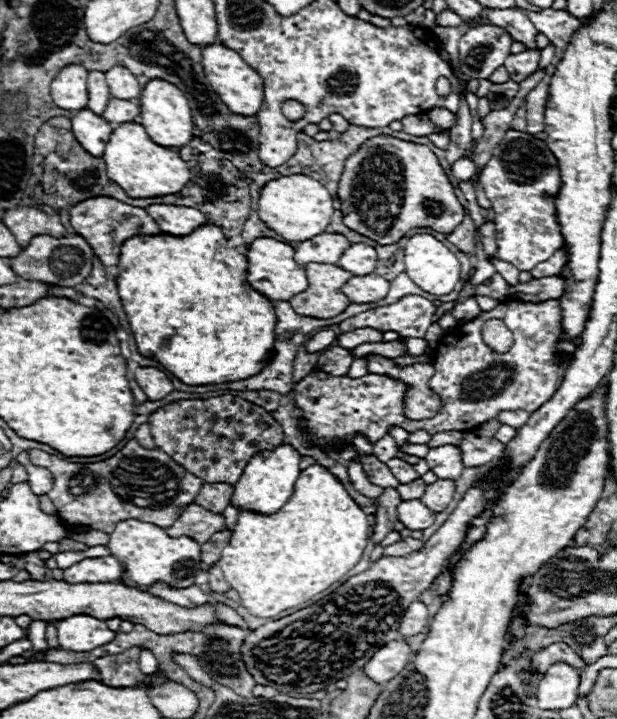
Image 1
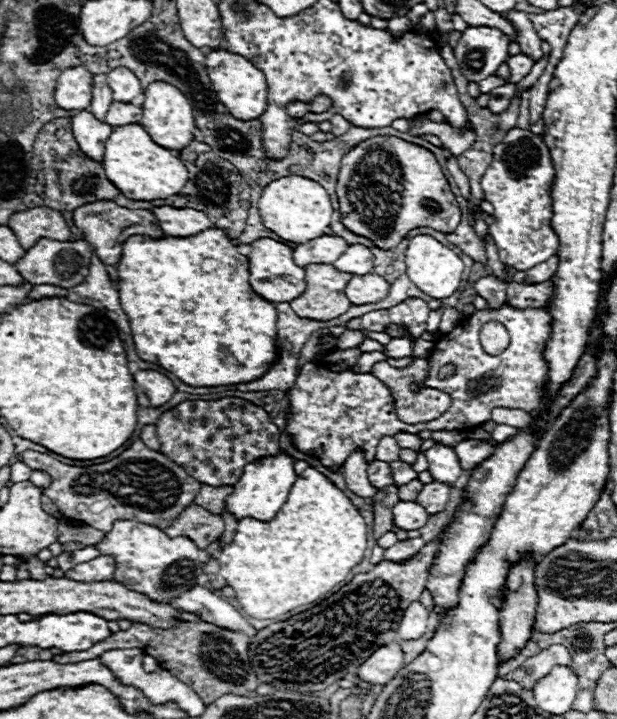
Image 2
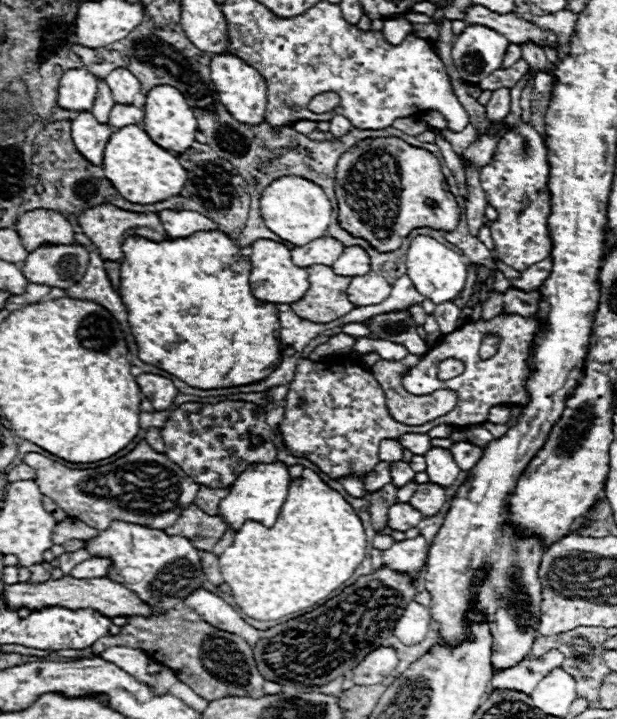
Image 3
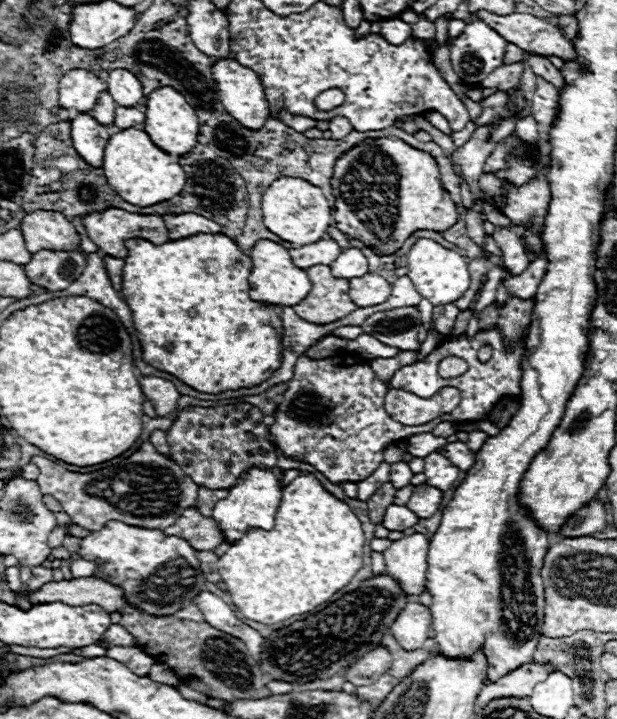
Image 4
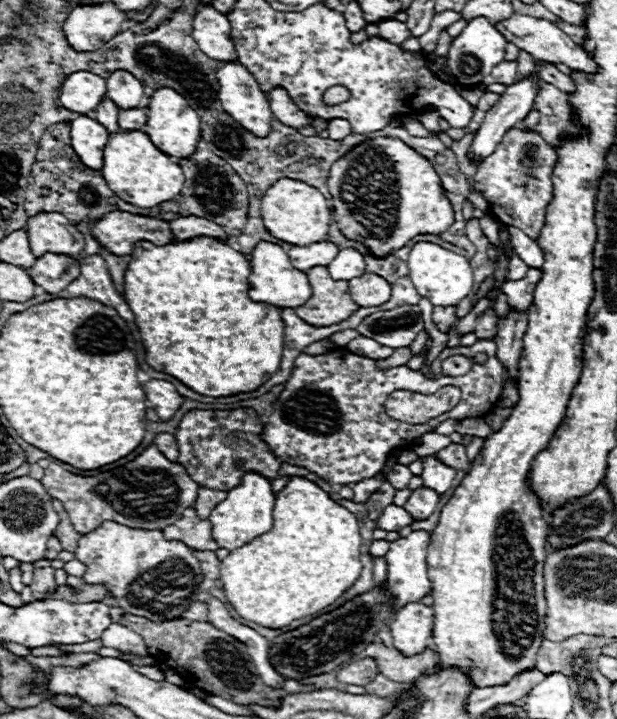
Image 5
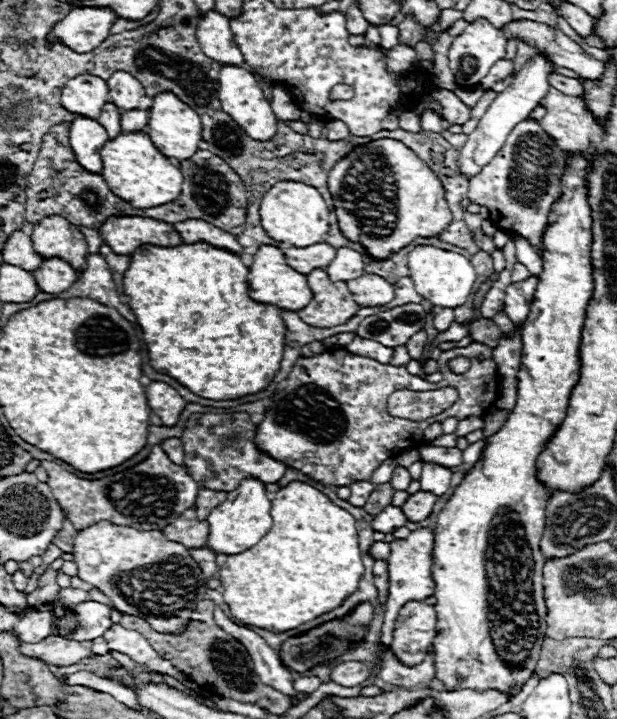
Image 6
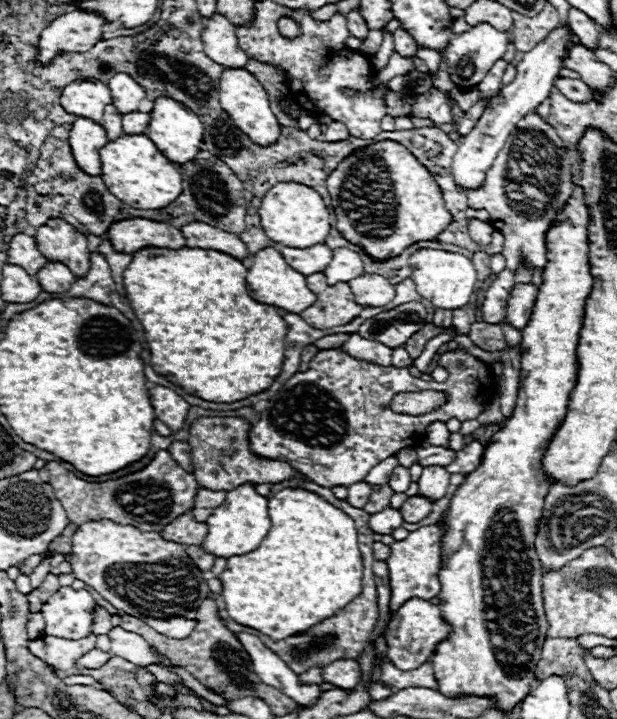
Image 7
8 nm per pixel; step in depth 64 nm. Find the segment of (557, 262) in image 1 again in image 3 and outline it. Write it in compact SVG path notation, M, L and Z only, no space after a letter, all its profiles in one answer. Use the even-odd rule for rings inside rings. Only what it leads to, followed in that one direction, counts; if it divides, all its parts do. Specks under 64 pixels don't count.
M546 258L546 262L536 262L534 266L530 266L530 270L522 272L520 278L512 280L512 288L526 290L526 292L538 290L544 284L544 280L548 278L550 270L552 270L552 258Z

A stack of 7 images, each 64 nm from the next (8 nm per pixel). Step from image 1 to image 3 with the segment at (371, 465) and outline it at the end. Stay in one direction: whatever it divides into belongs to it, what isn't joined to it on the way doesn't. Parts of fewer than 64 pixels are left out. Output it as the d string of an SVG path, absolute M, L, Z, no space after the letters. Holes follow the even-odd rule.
M380 462L364 480L364 490L366 492L376 492L380 490L384 484L390 482L390 466L386 462Z

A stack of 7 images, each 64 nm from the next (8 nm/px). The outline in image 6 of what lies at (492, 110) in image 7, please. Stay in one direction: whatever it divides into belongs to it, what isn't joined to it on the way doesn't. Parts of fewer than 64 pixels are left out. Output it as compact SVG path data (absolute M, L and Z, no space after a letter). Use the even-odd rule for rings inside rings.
M536 52L532 56L530 62L526 62L514 76L514 82L504 90L500 92L494 102L490 104L490 108L486 110L486 114L482 116L482 120L478 122L476 130L472 134L468 134L468 140L466 144L460 148L460 154L458 154L458 172L466 178L474 178L478 176L478 172L482 170L482 166L486 166L488 162L492 162L494 154L498 154L498 150L504 146L508 134L512 132L512 128L526 120L530 116L530 112L540 104L540 100L548 94L550 90L550 84L548 84L548 76L554 72L554 64L542 56L540 52Z

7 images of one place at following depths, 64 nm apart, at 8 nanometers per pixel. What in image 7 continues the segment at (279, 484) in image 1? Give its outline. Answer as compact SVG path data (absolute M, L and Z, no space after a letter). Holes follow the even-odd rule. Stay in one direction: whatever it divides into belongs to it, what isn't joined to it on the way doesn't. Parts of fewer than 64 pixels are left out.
M252 484L238 486L236 490L230 490L226 494L226 500L210 514L206 524L208 524L208 536L200 546L202 550L214 554L216 558L226 558L226 560L232 556L242 556L250 550L256 550L270 530L268 500L256 494Z

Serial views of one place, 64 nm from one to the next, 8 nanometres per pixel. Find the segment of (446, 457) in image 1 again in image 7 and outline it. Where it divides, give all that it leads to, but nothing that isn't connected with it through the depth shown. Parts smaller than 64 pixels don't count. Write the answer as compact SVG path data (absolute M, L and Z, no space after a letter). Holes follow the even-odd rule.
M426 466L418 480L418 494L430 500L440 500L446 494L450 482L450 474L442 470L442 466Z

